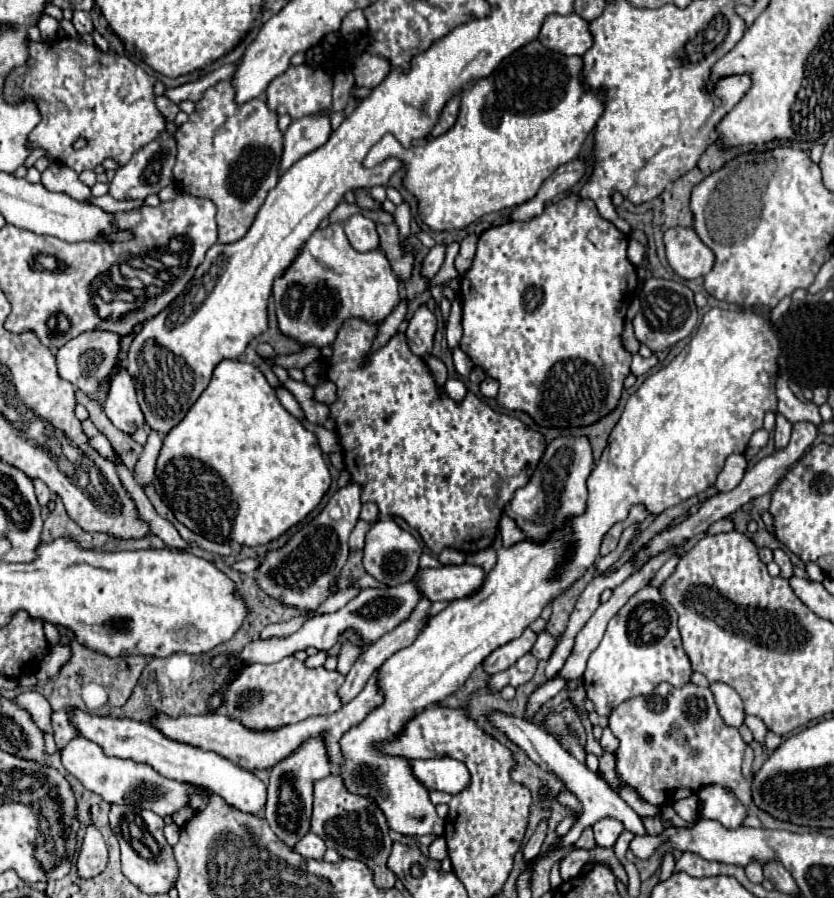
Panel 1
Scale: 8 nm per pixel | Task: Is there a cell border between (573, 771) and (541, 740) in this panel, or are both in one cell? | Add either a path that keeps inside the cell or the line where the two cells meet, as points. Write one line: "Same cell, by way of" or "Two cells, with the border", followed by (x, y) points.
Same cell, by way of (553, 761)

